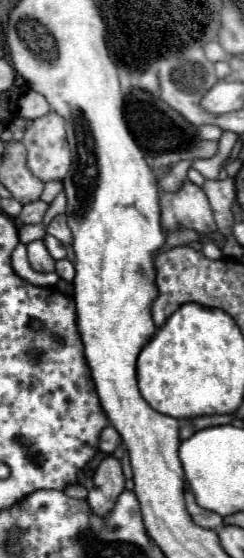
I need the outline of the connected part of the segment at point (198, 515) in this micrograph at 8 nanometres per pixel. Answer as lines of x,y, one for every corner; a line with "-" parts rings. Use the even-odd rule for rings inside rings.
190,491
186,493
186,507
188,507
188,513
192,515
192,519
194,519
194,521
196,521
198,525
202,525
202,527
210,527
210,529
218,529
218,527
220,527
220,525
224,523
220,515
216,515
216,513
212,513
212,511
206,511
206,509
198,507

